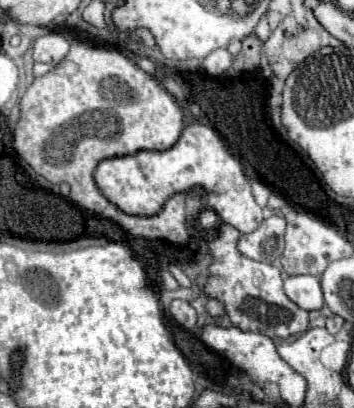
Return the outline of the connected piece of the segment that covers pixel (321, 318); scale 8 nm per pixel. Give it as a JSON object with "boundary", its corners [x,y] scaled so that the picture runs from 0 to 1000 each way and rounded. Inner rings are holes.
{"boundary":[[[924,745],[907,760],[879,760],[879,765],[867,760],[867,770],[873,770],[873,799],[867,799],[867,809],[879,809],[879,804],[924,804],[924,779],[929,775],[952,775],[924,770]]]}

